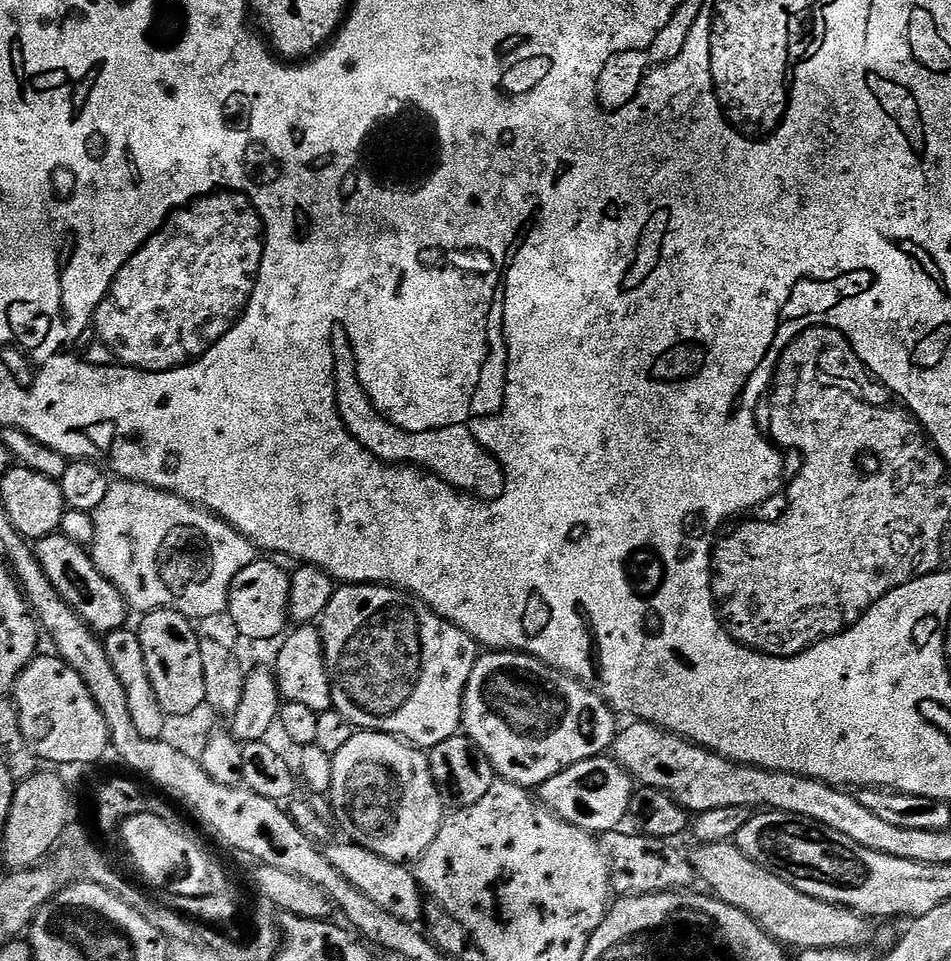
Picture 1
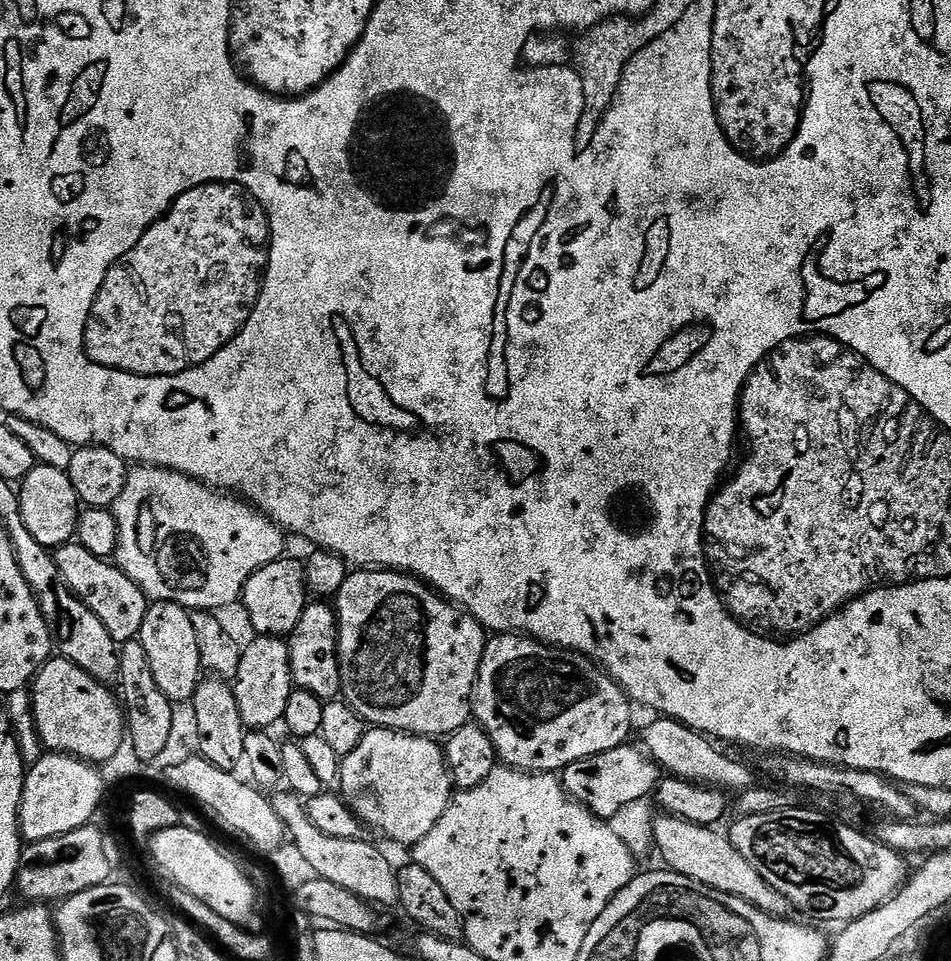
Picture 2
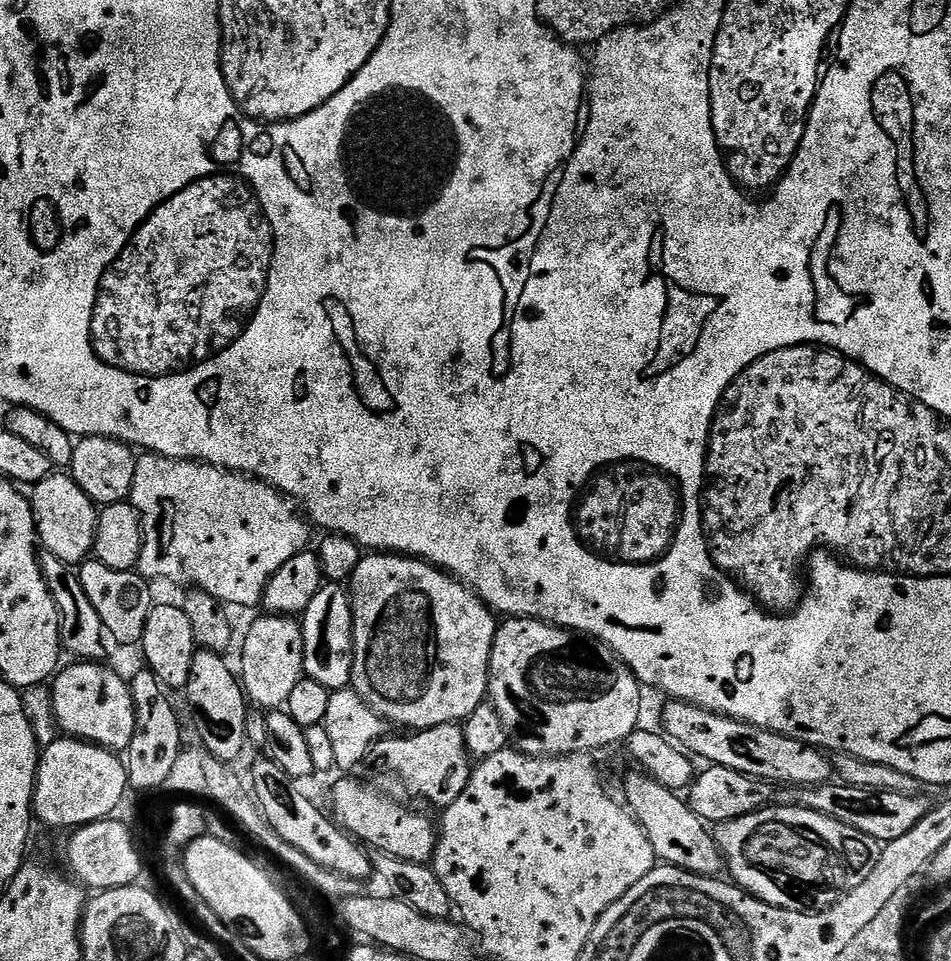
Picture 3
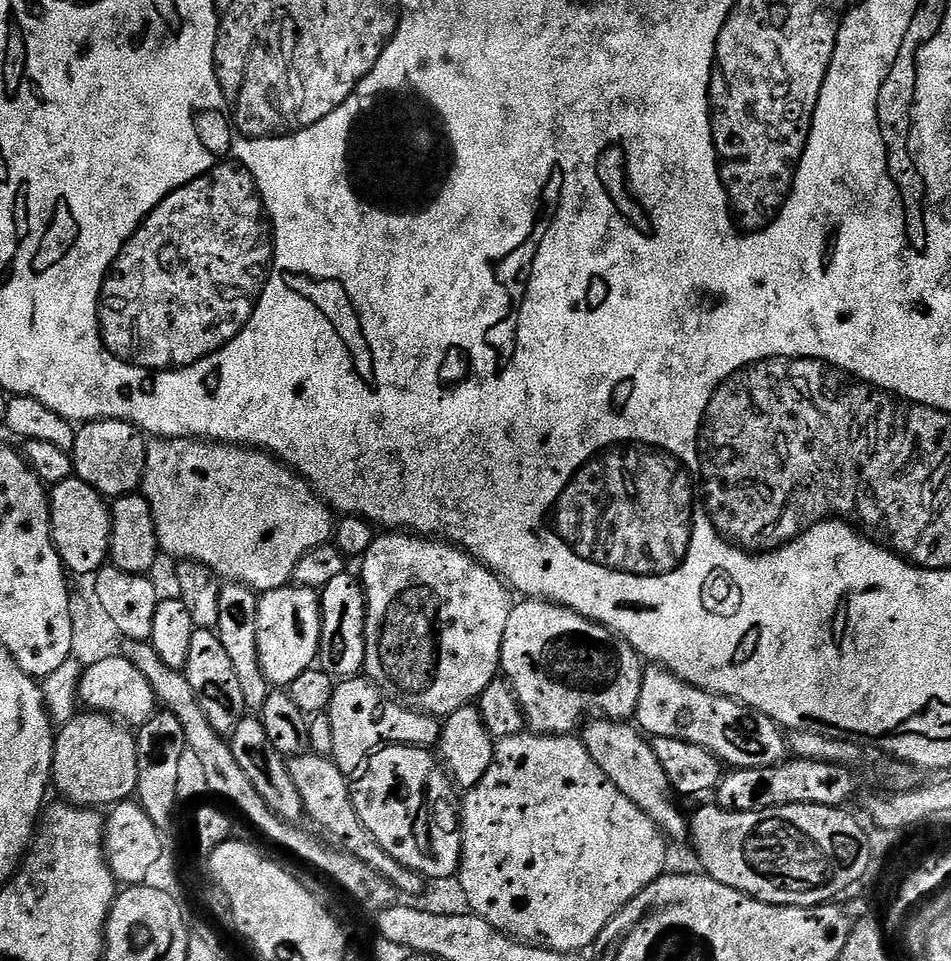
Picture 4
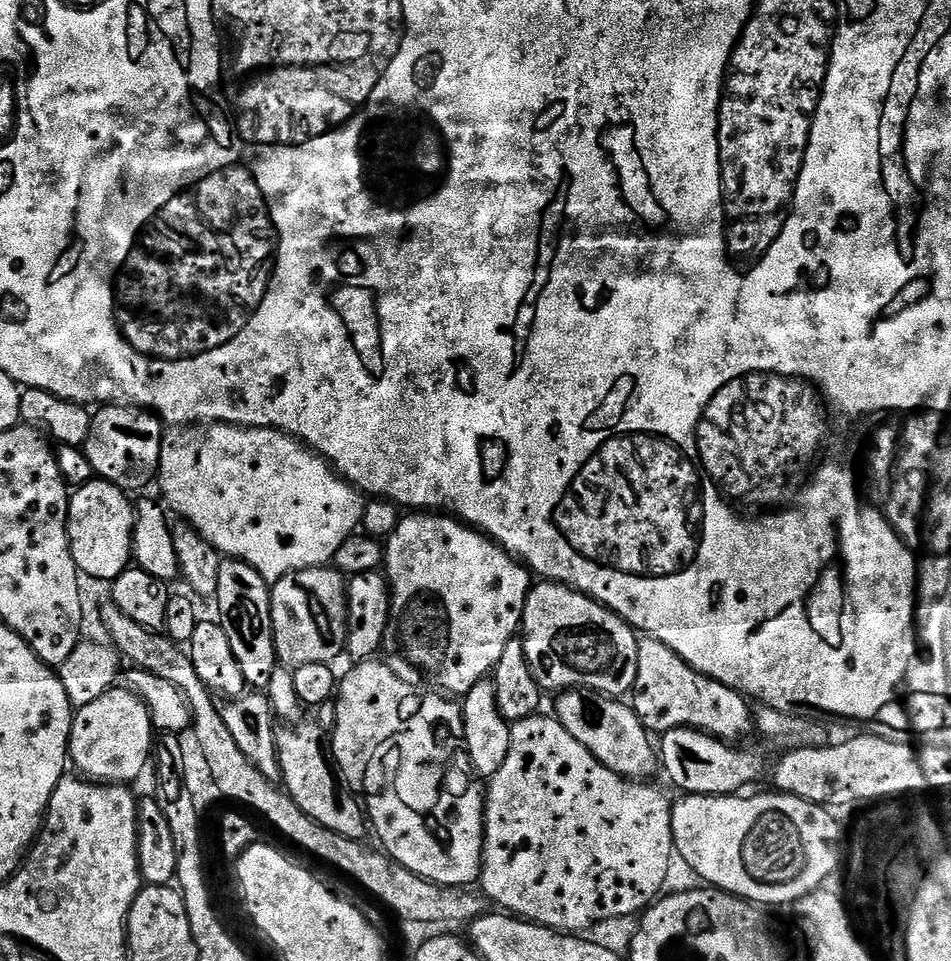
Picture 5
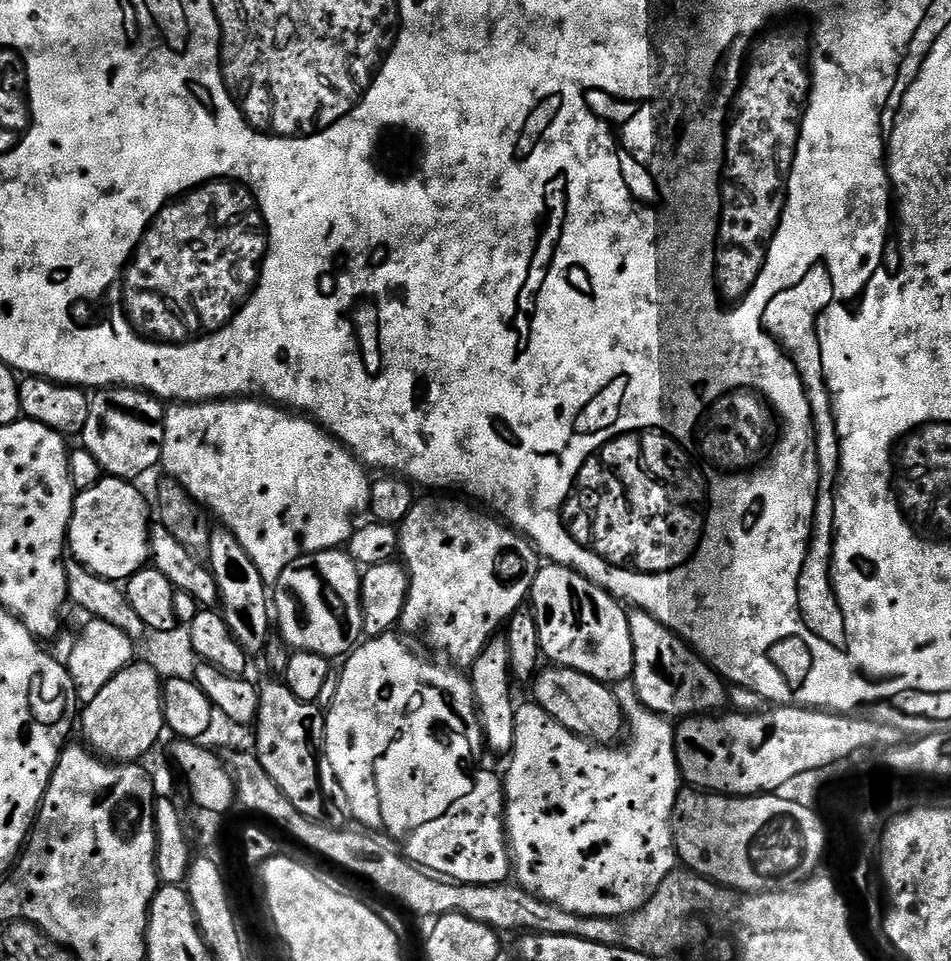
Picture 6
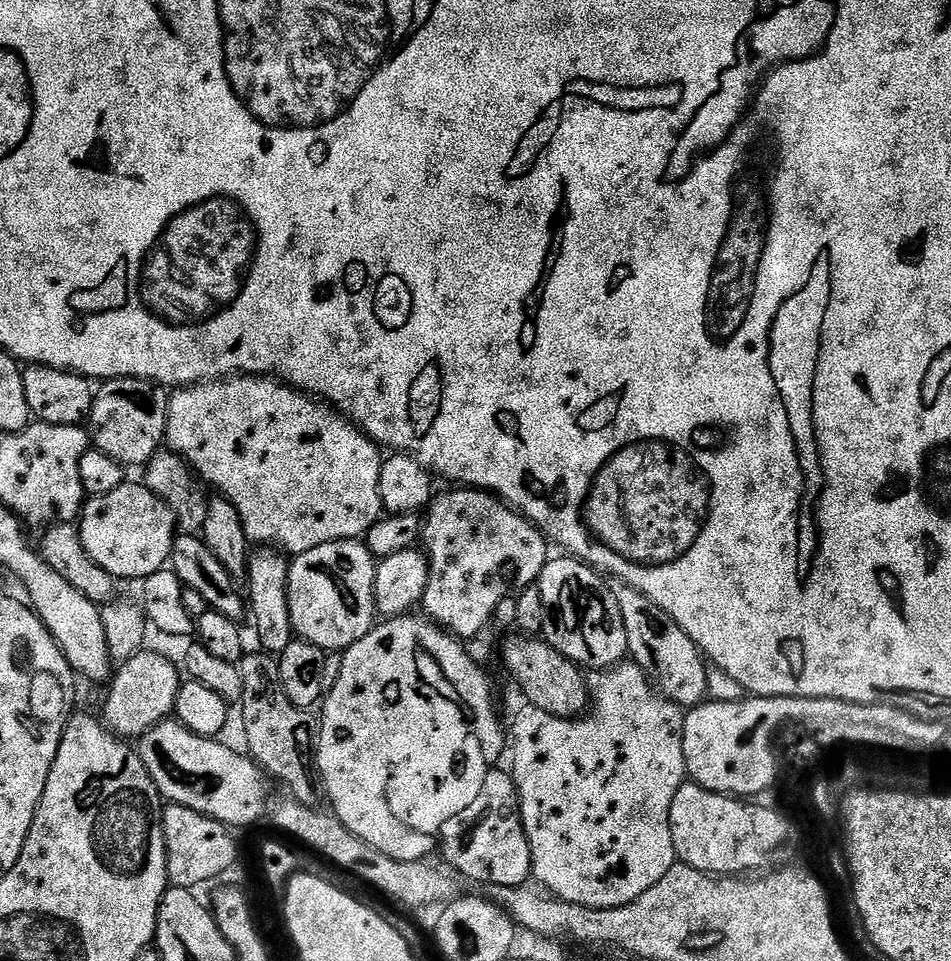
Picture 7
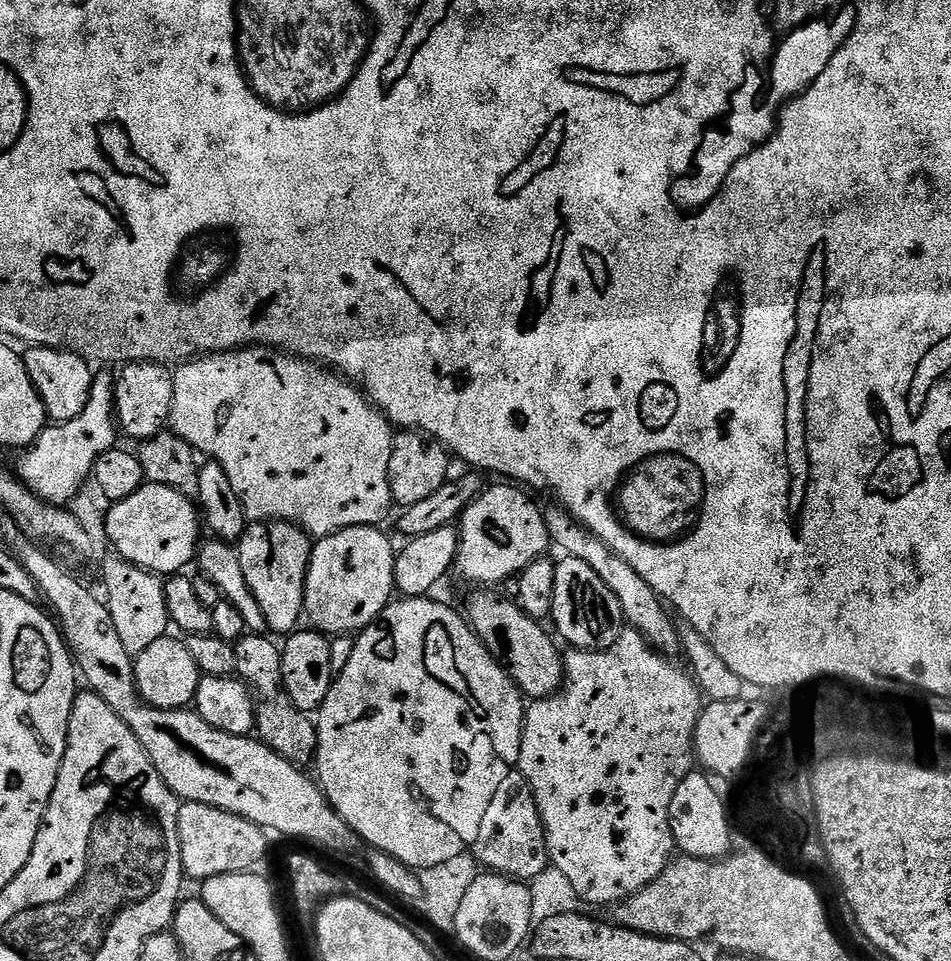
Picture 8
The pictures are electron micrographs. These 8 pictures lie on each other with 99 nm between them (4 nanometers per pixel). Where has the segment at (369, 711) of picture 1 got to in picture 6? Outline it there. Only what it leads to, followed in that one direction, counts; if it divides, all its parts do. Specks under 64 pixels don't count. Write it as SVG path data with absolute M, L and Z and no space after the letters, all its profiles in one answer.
M417 499L410 514L406 514L398 526L398 556L408 573L408 597L398 628L405 637L417 636L425 640L430 647L445 652L453 660L449 660L453 665L468 670L492 637L507 625L508 619L521 611L523 604L520 603L529 599L542 560L536 549L515 528L501 522L495 515L475 512L459 504L456 501L459 499L448 499L452 500Z

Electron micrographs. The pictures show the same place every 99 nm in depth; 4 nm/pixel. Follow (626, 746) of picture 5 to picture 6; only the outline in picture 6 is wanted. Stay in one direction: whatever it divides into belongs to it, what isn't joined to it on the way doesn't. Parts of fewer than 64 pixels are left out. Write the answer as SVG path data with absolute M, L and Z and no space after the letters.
M545 667L537 671L531 685L531 699L550 718L554 718L566 730L570 730L575 736L582 737L591 743L601 746L613 745L620 732L625 729L626 721L620 711L620 703L616 700L616 693L609 685L598 682L581 672L575 672L569 668Z

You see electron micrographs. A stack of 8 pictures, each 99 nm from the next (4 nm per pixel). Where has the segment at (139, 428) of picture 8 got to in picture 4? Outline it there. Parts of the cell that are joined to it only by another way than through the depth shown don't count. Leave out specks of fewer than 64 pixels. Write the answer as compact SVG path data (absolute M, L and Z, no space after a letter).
M94 420L85 423L77 431L70 453L75 475L105 498L131 496L143 485L148 445L145 433L133 424L121 420Z

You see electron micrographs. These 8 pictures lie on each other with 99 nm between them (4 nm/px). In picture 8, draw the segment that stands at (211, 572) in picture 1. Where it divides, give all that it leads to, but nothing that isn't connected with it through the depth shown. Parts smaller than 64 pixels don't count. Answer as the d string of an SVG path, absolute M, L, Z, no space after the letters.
M241 346L231 352L201 354L181 363L175 369L172 381L174 406L170 421L171 431L181 436L187 444L192 445L197 453L203 454L209 460L217 460L222 470L226 470L226 478L234 482L234 491L244 503L244 512L248 515L249 521L289 520L291 524L299 524L309 536L321 538L334 535L343 528L383 525L382 522L387 518L388 511L394 508L392 487L388 481L394 439L393 425L389 424L383 412L352 381L345 380L339 372L323 364L317 364L314 360L306 360L303 356L293 356L275 348Z

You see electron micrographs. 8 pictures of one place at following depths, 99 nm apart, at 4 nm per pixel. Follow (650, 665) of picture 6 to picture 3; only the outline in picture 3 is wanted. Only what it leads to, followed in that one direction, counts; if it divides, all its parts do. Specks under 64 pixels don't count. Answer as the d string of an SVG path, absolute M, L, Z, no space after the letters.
M669 699L667 703L664 708L663 731L668 739L693 757L701 756L708 760L704 762L709 765L726 766L754 778L771 780L776 786L815 786L827 784L833 779L833 761L812 744L803 744L801 740L781 736L779 732L759 728L744 720L734 720L730 716L697 708L685 700Z

